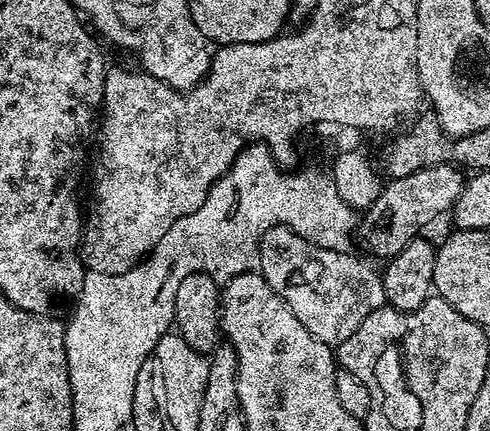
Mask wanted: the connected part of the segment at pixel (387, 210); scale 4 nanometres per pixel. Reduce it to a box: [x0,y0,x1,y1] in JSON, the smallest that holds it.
[356,164,464,258]

